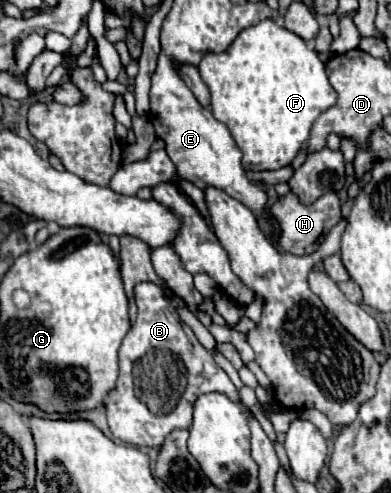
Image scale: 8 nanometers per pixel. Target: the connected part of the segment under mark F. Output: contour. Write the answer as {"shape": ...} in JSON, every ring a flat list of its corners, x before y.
{"shape":[[262,20,256,26,244,28,226,52,206,54,198,64,198,70,212,94,212,114,228,126,232,138,242,150,242,164,246,170,278,170,288,166,306,146,312,122,336,104,336,90,330,86,324,62,316,50,274,20]]}

